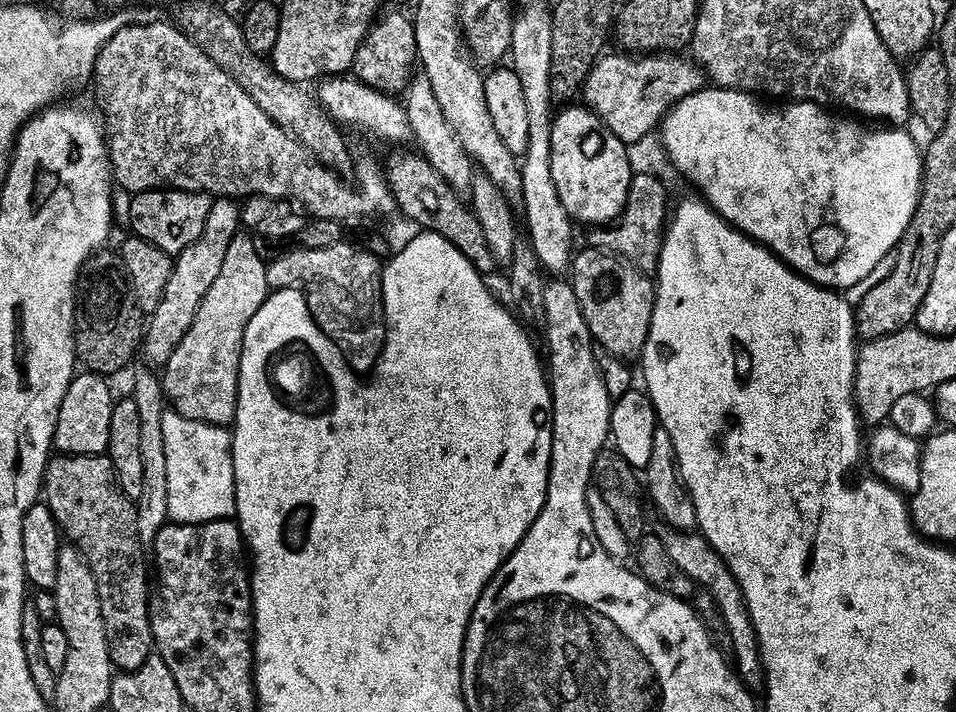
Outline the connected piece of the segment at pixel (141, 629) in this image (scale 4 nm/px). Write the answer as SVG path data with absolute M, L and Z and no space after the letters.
M107 454L53 455L44 467L42 496L63 539L76 545L94 574L113 669L133 672L154 652L150 600L148 604L150 572L144 569L146 552L138 534L135 503L120 489Z

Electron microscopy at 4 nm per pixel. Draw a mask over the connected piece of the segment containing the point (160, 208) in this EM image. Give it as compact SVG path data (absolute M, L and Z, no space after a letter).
M149 188L147 192L138 192L131 197L128 204L128 224L131 235L141 236L146 242L158 246L162 251L175 254L182 251L198 234L202 234L202 226L206 226L206 214L210 214L213 197L206 192L187 192L181 188Z

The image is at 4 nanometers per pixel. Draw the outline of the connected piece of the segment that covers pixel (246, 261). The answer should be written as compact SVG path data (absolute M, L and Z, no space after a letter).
M237 234L233 236L226 258L222 258L222 270L218 270L218 278L206 290L198 310L194 314L190 326L170 354L167 364L162 368L162 383L164 394L171 411L182 414L186 418L194 418L198 422L207 424L231 425L236 419L236 395L238 394L238 370L240 369L240 355L244 331L254 318L258 306L268 296L270 287L266 278L266 260L254 250L252 236Z

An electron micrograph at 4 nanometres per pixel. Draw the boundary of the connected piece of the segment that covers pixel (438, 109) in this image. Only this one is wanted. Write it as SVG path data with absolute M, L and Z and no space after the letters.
M416 74L409 79L408 86L402 93L402 103L408 124L412 128L415 147L428 159L430 166L434 166L434 170L442 174L451 188L461 194L467 193L472 187L474 162L458 142L450 122L446 122L446 114L442 114L442 106L438 106L438 98L434 98L434 90L424 75Z

